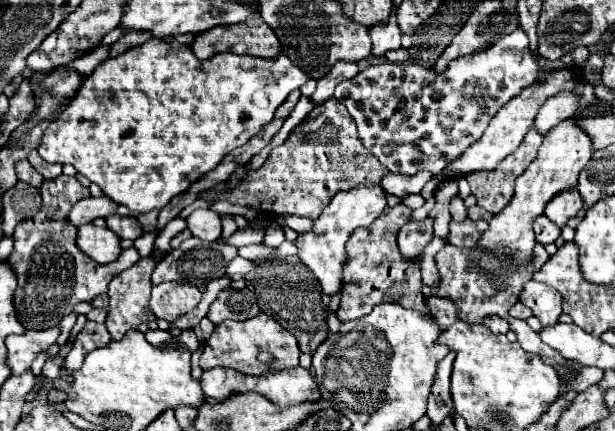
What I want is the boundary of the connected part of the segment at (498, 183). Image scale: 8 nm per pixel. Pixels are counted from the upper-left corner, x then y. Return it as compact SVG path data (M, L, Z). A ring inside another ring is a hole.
M534 128L526 134L524 142L518 146L514 154L500 162L494 172L476 172L466 180L472 188L472 194L478 200L478 206L484 210L498 214L514 194L516 178L530 166L530 162L538 154L538 146L542 144L542 136L534 132Z

